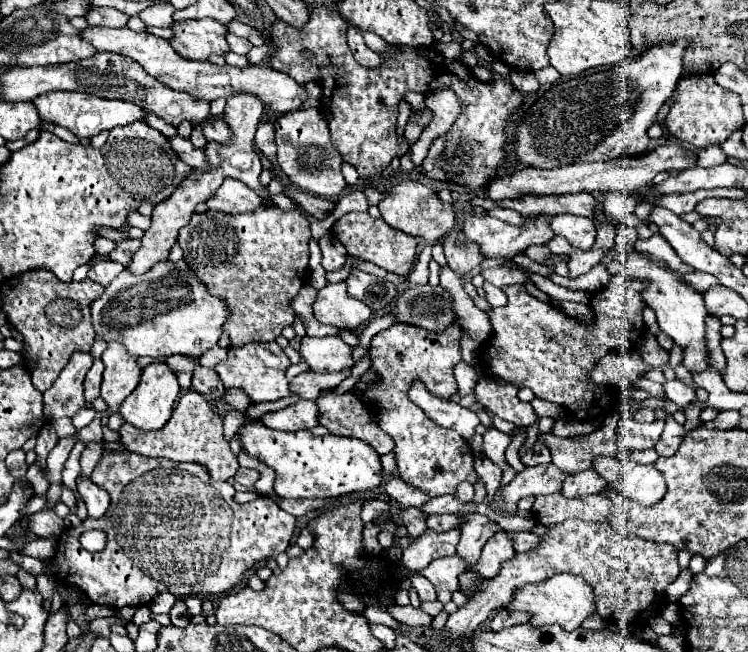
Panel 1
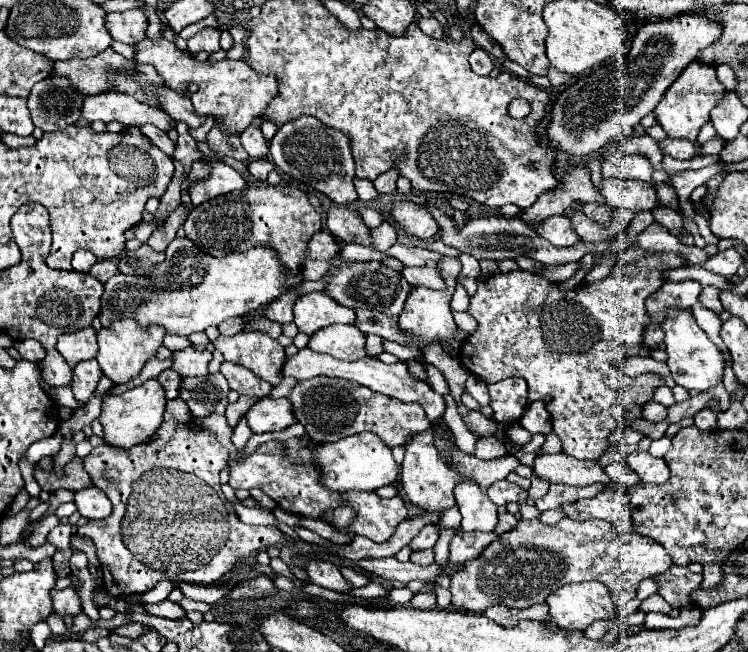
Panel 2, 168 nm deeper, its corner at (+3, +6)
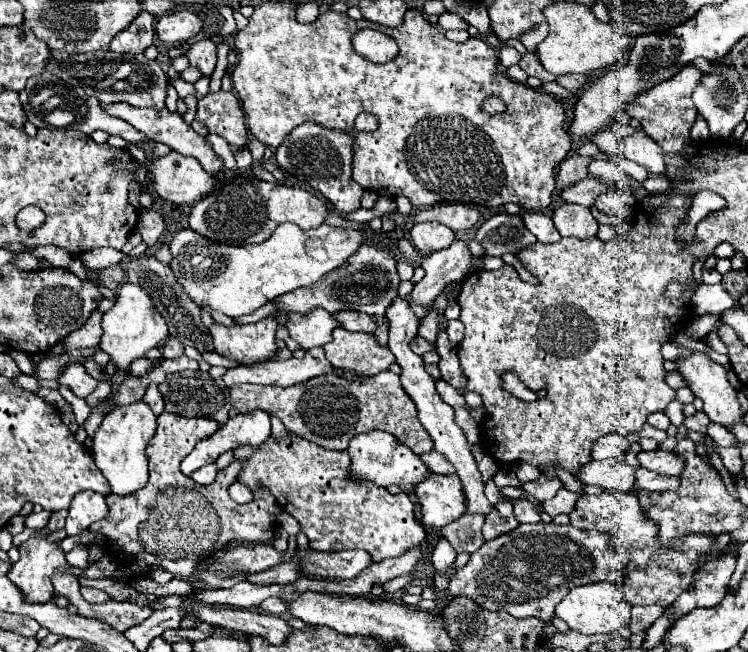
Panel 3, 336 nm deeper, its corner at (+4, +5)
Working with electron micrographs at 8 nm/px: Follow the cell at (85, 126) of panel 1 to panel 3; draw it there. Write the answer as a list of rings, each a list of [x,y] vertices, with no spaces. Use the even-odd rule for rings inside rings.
[[[102,104],[102,108],[106,108],[106,112],[110,112],[112,116],[118,116],[122,120],[126,120],[128,124],[132,124],[136,130],[140,130],[142,134],[146,134],[150,140],[154,142],[164,142],[166,146],[170,146],[172,150],[184,154],[184,156],[192,156],[196,158],[202,168],[210,174],[210,176],[216,176],[220,170],[222,170],[222,158],[212,150],[212,146],[206,142],[204,136],[196,134],[192,130],[190,124],[184,122],[184,118],[178,114],[178,112],[170,112],[170,110],[156,110],[156,108],[136,108],[136,106],[130,106],[130,104]]]

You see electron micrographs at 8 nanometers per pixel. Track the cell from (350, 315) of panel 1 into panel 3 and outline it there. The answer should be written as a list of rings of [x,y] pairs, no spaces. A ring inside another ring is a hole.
[[[316,308],[308,314],[290,314],[286,320],[290,338],[296,340],[304,350],[328,344],[332,340],[332,330],[336,326],[338,324],[334,324],[330,312],[322,308]]]

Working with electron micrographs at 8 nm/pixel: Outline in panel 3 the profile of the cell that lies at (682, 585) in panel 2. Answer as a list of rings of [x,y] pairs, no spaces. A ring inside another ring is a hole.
[[[604,490],[598,496],[584,494],[570,512],[570,524],[584,530],[606,532],[612,536],[612,548],[628,552],[630,562],[620,580],[620,586],[626,588],[624,596],[632,606],[658,604],[668,608],[692,584],[692,576],[700,568],[700,558],[706,558],[708,562],[724,554],[722,550],[714,550],[712,534],[684,536],[684,540],[674,540],[674,544],[658,542],[658,526],[644,514],[634,492]]]

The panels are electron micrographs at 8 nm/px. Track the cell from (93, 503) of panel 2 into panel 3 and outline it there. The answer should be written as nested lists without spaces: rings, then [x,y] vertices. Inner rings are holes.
[[[92,490],[78,492],[70,504],[70,512],[66,518],[68,536],[80,534],[90,524],[106,518],[106,514],[108,514],[108,508],[106,508],[106,500],[102,494],[92,492]]]

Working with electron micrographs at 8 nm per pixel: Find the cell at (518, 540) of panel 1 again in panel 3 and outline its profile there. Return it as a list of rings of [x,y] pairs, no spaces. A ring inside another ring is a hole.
[[[498,502],[492,512],[486,516],[486,524],[482,528],[484,540],[494,540],[502,534],[512,532],[518,526],[518,520],[514,518],[512,504],[510,502]]]

